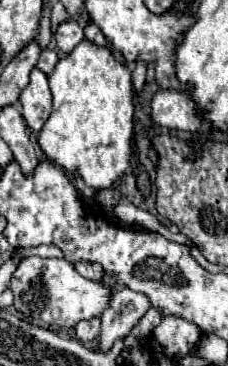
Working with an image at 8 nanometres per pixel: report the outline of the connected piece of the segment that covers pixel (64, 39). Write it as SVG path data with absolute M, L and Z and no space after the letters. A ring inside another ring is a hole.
M71 19L71 21L65 21L57 27L57 33L55 33L55 39L57 39L57 47L63 51L63 53L71 53L83 39L83 27Z

